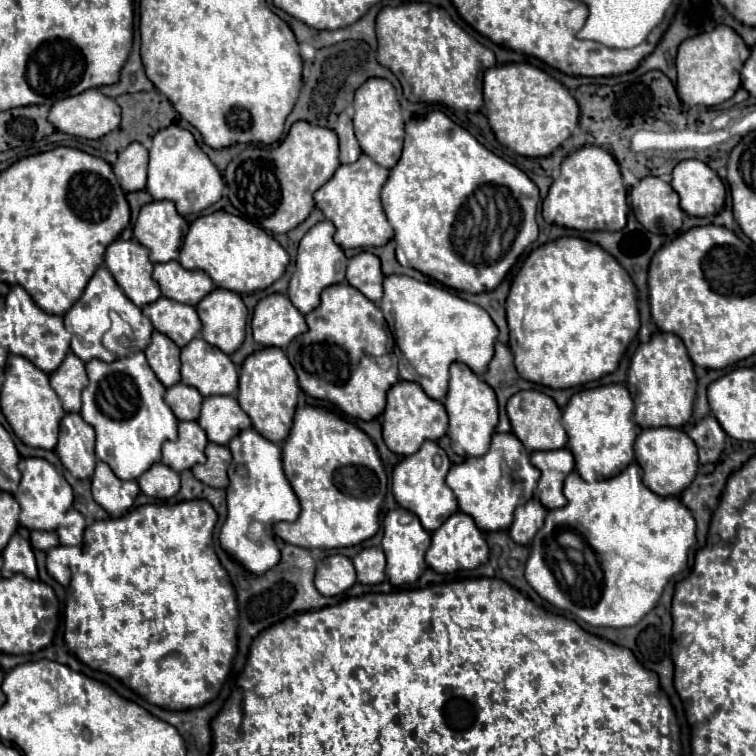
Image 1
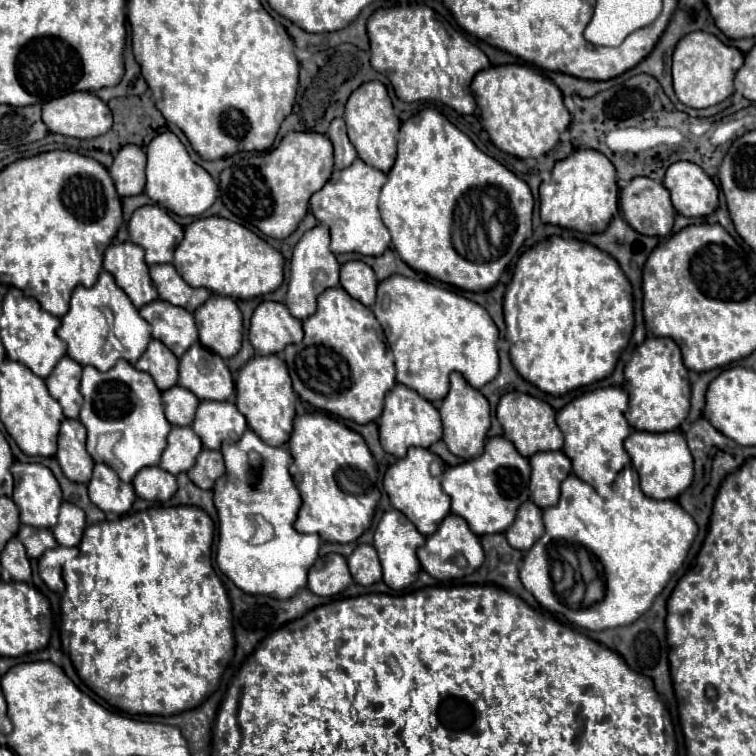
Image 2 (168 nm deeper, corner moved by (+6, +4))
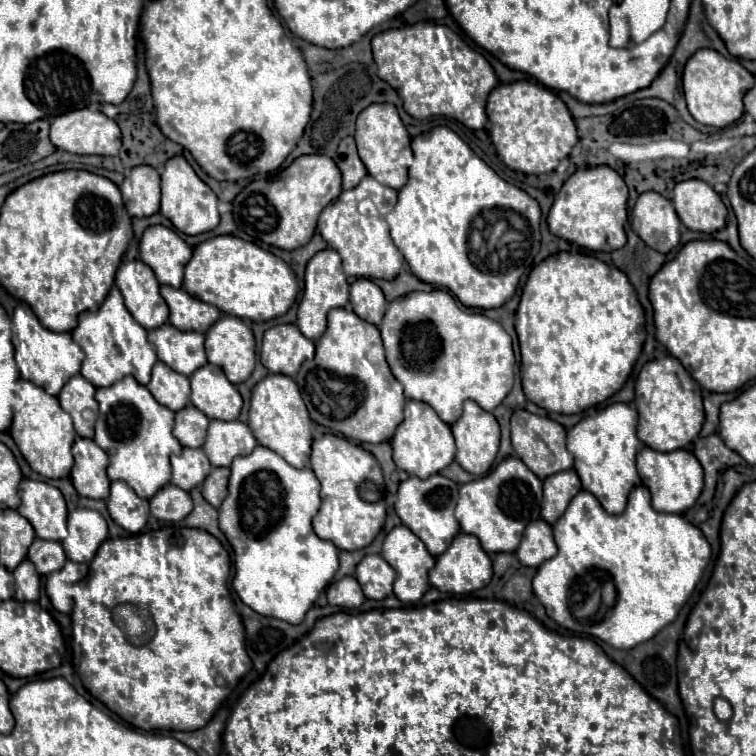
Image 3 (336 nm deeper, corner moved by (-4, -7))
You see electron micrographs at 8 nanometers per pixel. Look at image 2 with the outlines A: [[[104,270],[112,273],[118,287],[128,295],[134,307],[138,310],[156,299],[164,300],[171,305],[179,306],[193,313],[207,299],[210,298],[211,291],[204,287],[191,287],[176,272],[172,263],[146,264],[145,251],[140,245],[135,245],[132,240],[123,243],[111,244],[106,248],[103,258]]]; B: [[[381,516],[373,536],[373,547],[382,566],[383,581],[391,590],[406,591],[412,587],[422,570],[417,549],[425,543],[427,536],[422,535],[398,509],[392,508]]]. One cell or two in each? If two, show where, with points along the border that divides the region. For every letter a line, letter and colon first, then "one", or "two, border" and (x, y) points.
A: two, border (149, 266), (148, 274), (159, 297)
B: one

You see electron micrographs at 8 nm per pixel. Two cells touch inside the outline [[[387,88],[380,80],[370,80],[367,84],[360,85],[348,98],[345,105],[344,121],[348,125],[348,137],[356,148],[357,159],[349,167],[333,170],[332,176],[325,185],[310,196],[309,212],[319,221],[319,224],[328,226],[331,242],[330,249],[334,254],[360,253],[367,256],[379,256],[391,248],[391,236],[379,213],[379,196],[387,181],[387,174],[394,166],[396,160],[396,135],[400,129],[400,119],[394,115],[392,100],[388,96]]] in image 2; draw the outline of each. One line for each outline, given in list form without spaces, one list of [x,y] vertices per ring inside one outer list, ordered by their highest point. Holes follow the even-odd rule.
[[[370,80],[351,93],[343,114],[343,119],[348,125],[347,135],[356,148],[357,158],[385,174],[394,166],[397,156],[396,135],[399,136],[398,129],[401,127],[400,119],[394,115],[393,102],[388,95],[387,88],[380,80]]]
[[[355,159],[349,167],[333,170],[325,185],[310,196],[309,212],[328,226],[334,254],[360,253],[379,256],[391,248],[391,236],[379,213],[379,196],[387,181],[387,174],[370,167],[362,159]]]

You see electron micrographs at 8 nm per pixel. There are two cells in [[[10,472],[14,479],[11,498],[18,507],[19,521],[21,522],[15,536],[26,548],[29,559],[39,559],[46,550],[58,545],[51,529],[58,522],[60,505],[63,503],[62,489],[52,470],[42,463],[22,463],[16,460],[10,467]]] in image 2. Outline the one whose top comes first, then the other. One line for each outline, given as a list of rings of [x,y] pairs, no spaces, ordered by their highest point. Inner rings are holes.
[[[16,460],[10,467],[10,472],[14,479],[11,498],[18,507],[21,524],[50,530],[54,528],[56,522],[58,522],[60,505],[63,503],[63,494],[52,470],[46,465],[42,465],[42,463],[22,463]]]
[[[21,524],[15,536],[26,548],[29,559],[39,559],[46,550],[58,545],[52,531],[46,528],[36,528],[31,527],[31,525]]]

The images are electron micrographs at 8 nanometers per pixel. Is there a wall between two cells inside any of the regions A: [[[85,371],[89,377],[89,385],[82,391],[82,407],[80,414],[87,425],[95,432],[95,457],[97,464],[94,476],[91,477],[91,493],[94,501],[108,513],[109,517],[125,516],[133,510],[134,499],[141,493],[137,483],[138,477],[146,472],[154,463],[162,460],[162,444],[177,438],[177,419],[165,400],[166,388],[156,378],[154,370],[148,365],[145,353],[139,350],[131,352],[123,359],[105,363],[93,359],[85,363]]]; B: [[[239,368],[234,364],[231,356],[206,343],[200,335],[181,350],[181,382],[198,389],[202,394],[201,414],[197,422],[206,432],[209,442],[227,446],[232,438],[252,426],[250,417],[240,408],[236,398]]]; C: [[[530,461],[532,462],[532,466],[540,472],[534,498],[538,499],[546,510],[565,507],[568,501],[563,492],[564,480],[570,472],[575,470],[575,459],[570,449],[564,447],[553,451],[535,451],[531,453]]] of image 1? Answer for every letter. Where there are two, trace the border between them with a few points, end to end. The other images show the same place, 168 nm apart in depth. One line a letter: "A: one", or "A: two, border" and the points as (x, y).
A: two, border (97, 460), (102, 460), (119, 478), (123, 480), (136, 480)
B: two, border (235, 395), (210, 395), (203, 398)
C: one

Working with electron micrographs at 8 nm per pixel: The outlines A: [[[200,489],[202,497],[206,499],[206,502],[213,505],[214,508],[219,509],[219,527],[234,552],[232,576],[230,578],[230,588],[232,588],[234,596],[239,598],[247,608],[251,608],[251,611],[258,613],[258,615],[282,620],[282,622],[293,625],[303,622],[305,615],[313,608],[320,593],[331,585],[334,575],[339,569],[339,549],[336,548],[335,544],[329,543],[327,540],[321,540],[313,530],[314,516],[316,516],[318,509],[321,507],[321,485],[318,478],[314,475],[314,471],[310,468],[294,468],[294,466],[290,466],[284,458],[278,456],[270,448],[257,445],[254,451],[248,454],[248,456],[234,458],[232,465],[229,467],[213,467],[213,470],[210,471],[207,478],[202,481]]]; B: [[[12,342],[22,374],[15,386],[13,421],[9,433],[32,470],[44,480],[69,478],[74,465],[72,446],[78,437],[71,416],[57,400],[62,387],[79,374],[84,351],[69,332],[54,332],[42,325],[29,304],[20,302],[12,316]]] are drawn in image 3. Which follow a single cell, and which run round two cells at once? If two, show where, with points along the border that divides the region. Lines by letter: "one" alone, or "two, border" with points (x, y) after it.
A: two, border (229, 467), (227, 491), (219, 508)
B: two, border (24, 380), (27, 379), (35, 383), (47, 393), (56, 397)

